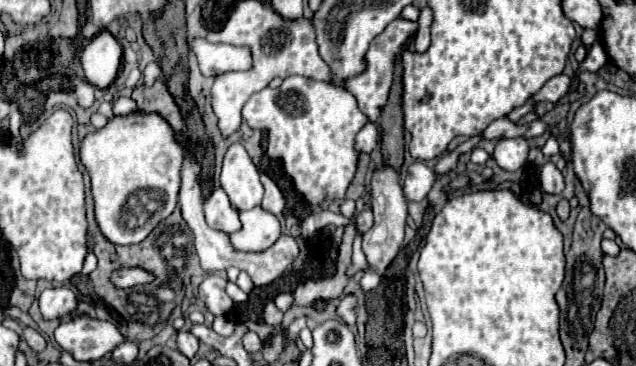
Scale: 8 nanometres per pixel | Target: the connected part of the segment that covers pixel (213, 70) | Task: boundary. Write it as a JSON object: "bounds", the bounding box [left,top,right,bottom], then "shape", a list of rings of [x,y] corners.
{"bounds":[192,39,252,77],"shape":[[[194,39],[192,51],[196,53],[200,71],[206,77],[216,77],[228,71],[246,71],[252,61],[252,53],[248,47],[210,43],[206,39]]]}

